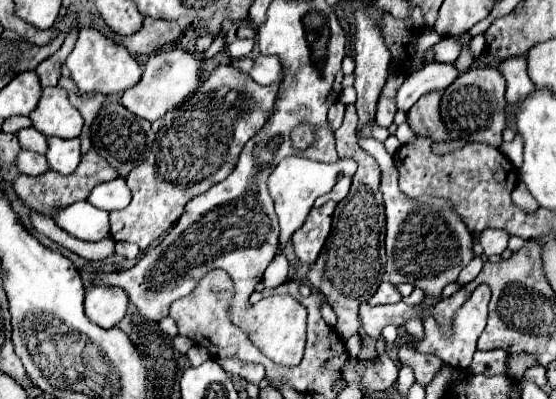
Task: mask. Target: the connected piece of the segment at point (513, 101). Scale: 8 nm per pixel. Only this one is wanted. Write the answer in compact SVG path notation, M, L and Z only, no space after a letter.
M515 57L515 59L503 61L501 73L507 77L507 107L515 109L535 89L533 81L527 75L525 57Z

